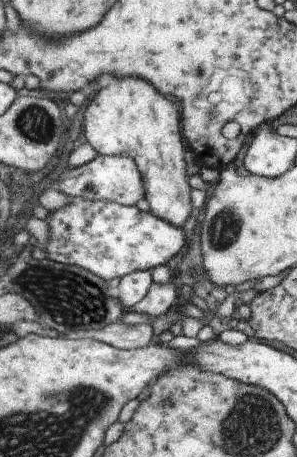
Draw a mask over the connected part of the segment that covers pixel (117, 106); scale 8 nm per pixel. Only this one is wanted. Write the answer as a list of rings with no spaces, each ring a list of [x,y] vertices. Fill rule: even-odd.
[[[111,77],[100,82],[101,89],[83,113],[81,140],[90,143],[98,155],[131,157],[141,175],[143,199],[147,201],[150,213],[183,229],[185,219],[197,211],[189,199],[177,107],[157,93],[151,83],[139,77],[121,77],[121,81],[119,77]]]

